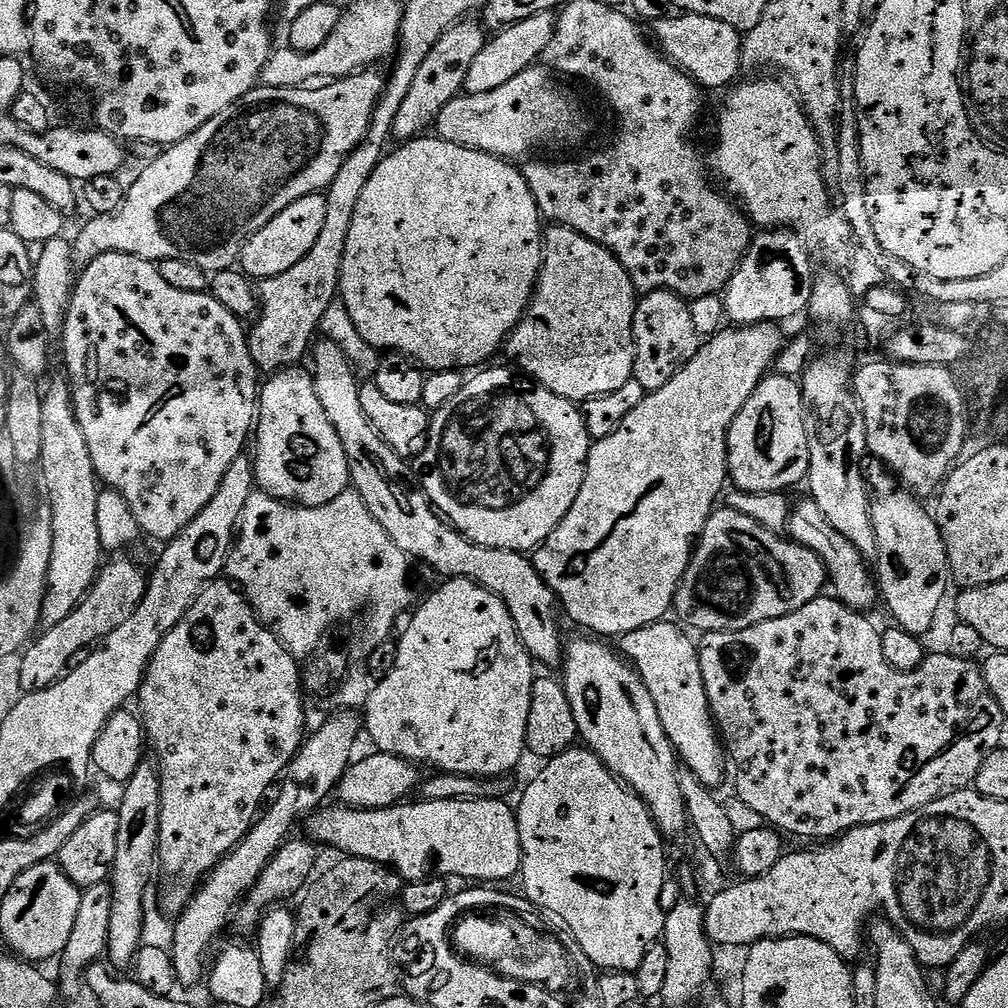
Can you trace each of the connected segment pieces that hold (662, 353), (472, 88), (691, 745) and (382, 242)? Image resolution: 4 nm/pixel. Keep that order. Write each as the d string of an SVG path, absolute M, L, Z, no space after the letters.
M650 292L637 303L632 337L636 347L633 377L642 382L645 393L657 392L686 367L700 349L702 337L694 330L690 319L689 301L672 292Z
M552 12L534 14L522 22L512 24L508 28L499 29L496 36L487 41L470 65L470 74L466 74L464 92L469 96L474 94L490 94L490 90L498 90L498 86L510 82L510 78L518 78L526 69L533 67L543 57L546 46L550 46L550 38L556 29L556 16Z
M668 623L651 624L619 637L618 648L639 672L646 690L650 690L650 698L654 698L654 706L658 706L658 718L662 718L662 730L666 730L666 738L670 738L679 763L698 774L698 782L716 790L730 764L706 698L698 644L679 623Z
M432 134L401 143L399 147L397 152L389 151L380 161L358 198L354 218L350 221L350 235L346 237L346 254L342 254L339 299L346 306L358 334L362 334L370 347L403 354L432 372L479 369L491 361L488 359L499 348L501 351L505 347L508 337L532 301L532 293L540 278L540 267L544 265L545 229L540 228L540 208L536 205L523 171L515 163L502 160L499 156L470 150L466 146L454 146L454 142L446 142Z

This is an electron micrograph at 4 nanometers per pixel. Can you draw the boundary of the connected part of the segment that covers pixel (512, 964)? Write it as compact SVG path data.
M468 914L457 921L452 930L452 945L457 953L510 980L526 984L543 983L554 992L563 992L569 988L574 966L566 946L564 948L554 937L516 921L519 919L511 919L514 921L510 923L484 916L487 915Z

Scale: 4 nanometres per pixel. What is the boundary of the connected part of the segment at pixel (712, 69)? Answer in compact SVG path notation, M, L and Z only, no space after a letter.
M680 14L675 18L655 21L654 28L655 43L662 49L663 55L695 80L701 89L727 89L737 79L735 76L742 69L744 46L742 33L734 30L734 26L726 26L726 22L718 22L718 18Z

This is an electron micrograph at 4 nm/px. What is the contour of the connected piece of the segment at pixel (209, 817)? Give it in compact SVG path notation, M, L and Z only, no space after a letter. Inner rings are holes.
M224 578L214 580L208 587L202 589L200 597L192 603L190 610L186 610L182 622L178 622L178 626L174 626L174 630L170 630L166 634L166 638L162 638L158 650L153 654L144 680L140 683L138 693L140 712L138 711L138 716L143 723L147 743L150 745L151 751L152 748L156 751L157 758L155 757L155 759L158 761L160 774L158 864L162 872L169 876L169 885L164 890L165 894L168 895L168 900L162 901L160 908L166 915L172 916L171 918L179 917L188 897L193 895L194 889L205 879L206 874L211 872L228 853L233 852L239 846L244 835L251 830L262 805L265 803L264 795L267 794L268 788L264 783L275 785L285 775L289 762L296 757L296 751L299 750L306 736L306 731L304 732L306 688L302 680L300 684L300 668L301 665L284 649L280 639L262 623L256 611L252 609L251 604L244 597L243 591Z

